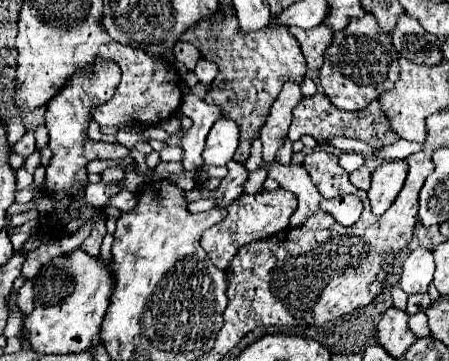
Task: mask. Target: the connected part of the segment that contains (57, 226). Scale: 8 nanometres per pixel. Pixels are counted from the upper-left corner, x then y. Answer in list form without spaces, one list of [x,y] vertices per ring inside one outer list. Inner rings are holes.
[[[97,62],[93,72],[81,72],[75,74],[65,90],[61,90],[49,104],[45,110],[45,126],[49,130],[49,148],[53,152],[53,158],[49,160],[47,166],[47,174],[45,174],[45,192],[49,198],[53,198],[53,212],[39,220],[39,228],[53,232],[53,234],[65,234],[67,232],[67,224],[75,218],[81,220],[83,224],[91,224],[91,234],[89,238],[81,244],[81,250],[87,252],[93,258],[99,258],[99,246],[103,236],[107,234],[105,230],[105,214],[101,210],[97,210],[95,206],[89,206],[85,202],[85,186],[87,182],[87,164],[91,160],[119,160],[125,158],[129,154],[129,150],[121,144],[109,144],[109,142],[93,142],[87,136],[87,124],[89,124],[89,116],[93,114],[93,110],[101,104],[105,104],[113,94],[115,88],[119,86],[121,80],[121,70],[115,62]]]

